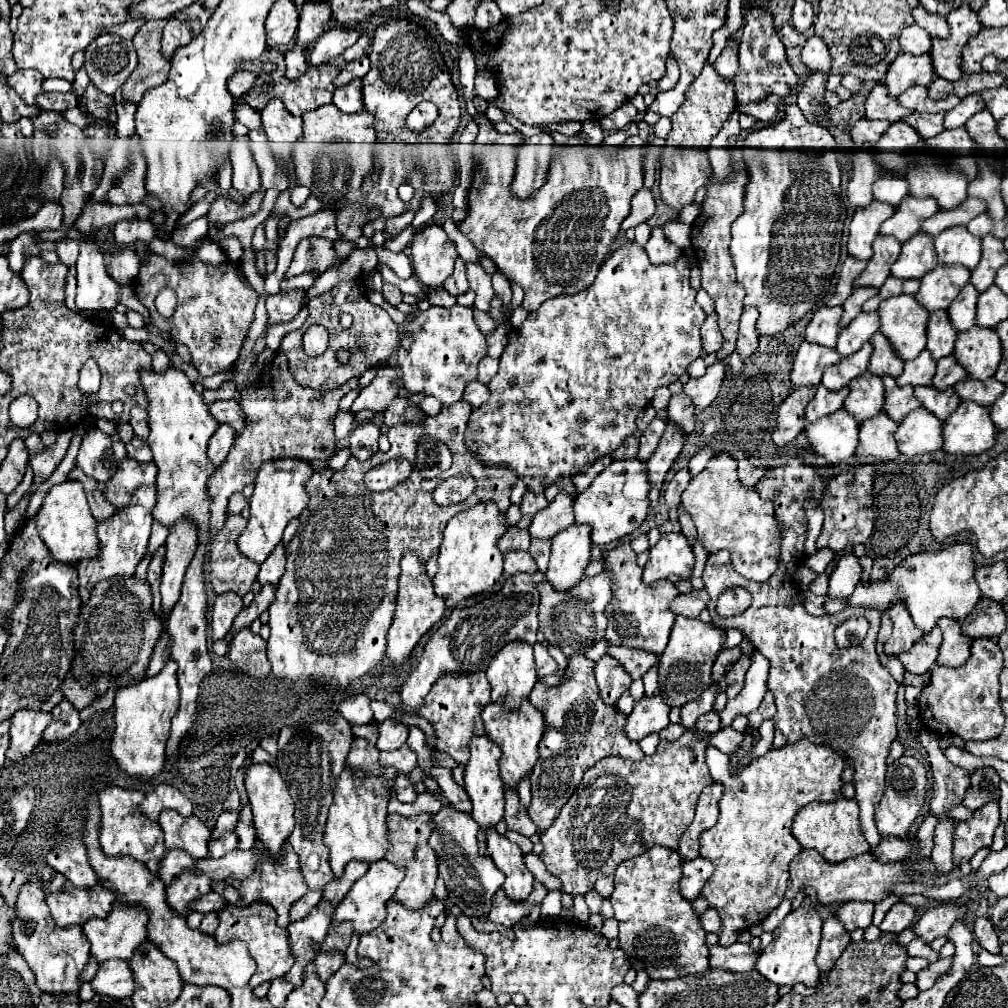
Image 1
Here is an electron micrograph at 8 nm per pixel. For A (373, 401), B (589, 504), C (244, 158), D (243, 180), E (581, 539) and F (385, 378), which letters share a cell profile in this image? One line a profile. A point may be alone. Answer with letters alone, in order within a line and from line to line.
A F
B
C D
E

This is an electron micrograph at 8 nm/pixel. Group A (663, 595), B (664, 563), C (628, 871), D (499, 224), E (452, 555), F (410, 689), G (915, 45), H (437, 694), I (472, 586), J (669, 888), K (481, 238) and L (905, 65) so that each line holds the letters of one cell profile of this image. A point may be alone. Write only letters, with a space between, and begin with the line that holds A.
A
B
C J
D K
E I
F
G
H
L

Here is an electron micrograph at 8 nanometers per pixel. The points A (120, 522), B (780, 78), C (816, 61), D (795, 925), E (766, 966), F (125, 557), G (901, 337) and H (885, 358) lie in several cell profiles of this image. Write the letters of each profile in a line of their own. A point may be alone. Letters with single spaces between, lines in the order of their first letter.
A F
B
C
D E
G
H

